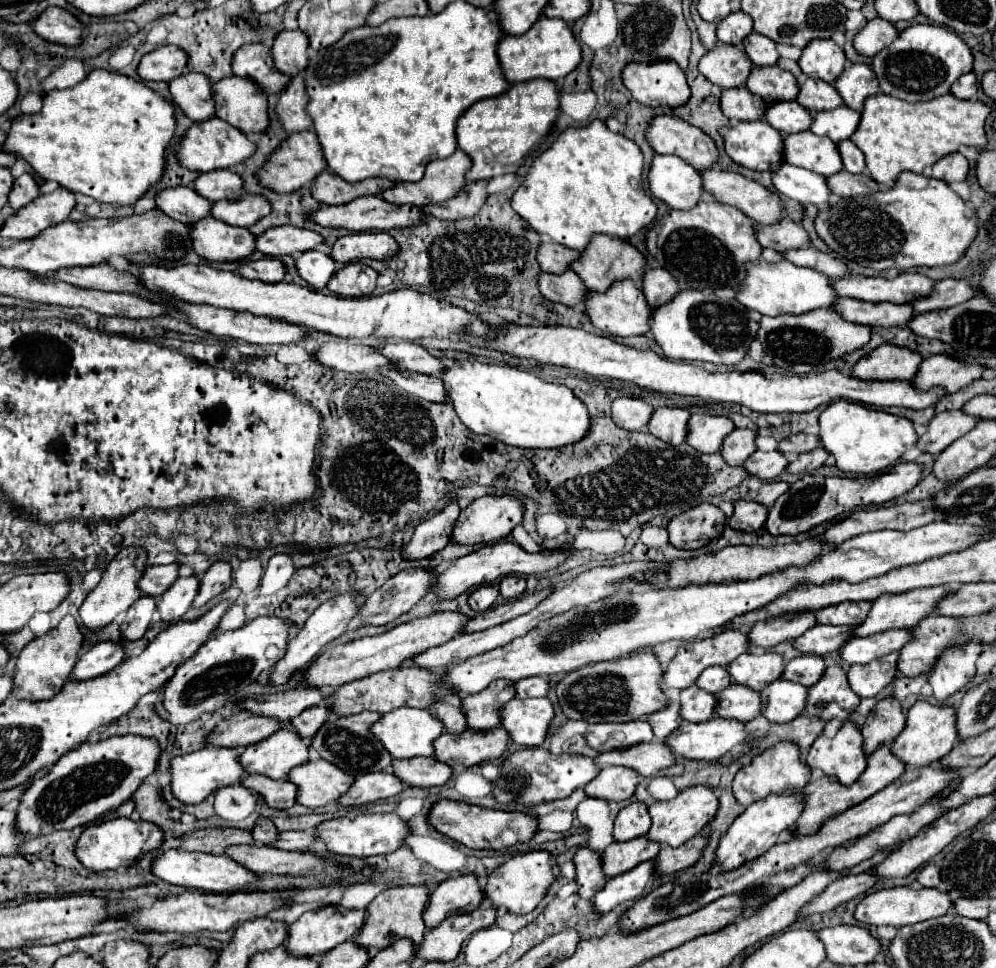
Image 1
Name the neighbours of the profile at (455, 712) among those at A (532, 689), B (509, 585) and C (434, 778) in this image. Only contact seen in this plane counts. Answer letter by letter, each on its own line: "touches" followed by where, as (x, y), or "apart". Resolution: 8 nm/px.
A: apart
B: apart
C: apart

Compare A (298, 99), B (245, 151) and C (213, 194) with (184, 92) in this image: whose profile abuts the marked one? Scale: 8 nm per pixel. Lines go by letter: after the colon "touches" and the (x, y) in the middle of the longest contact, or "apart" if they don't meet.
A: apart
B: touches (205, 119)
C: apart

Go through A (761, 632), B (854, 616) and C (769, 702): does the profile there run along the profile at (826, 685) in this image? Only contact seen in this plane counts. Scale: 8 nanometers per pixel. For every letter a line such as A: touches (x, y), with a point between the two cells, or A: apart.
A: apart
B: apart
C: touches (806, 700)

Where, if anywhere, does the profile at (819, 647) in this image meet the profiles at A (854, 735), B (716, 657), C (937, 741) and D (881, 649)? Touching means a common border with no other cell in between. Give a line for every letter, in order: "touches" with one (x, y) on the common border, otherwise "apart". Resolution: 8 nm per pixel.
A: apart
B: apart
C: apart
D: touches (845, 643)

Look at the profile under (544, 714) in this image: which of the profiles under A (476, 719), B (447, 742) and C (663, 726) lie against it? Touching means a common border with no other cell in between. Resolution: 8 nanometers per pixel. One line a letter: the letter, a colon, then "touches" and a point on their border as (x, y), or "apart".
A: touches (499, 707)
B: touches (506, 732)
C: apart

